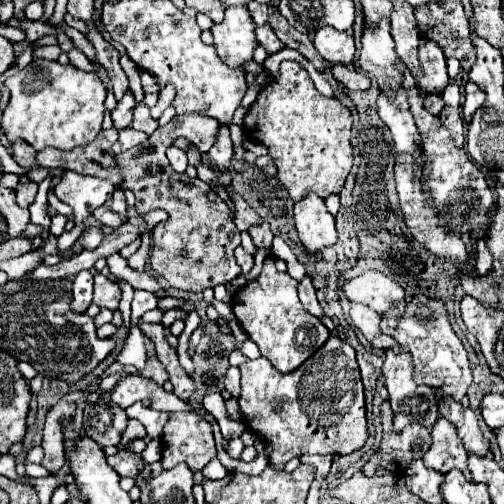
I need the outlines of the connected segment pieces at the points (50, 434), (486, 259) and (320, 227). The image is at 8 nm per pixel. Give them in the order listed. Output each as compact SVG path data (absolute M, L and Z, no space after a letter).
M60 400L58 404L54 404L46 416L46 426L44 426L44 440L42 440L42 448L46 452L42 466L48 468L50 474L56 474L60 470L60 466L64 464L64 430L62 430L62 422L64 418L72 418L76 412L76 404L74 402L66 402Z
M483 239L476 242L476 271L479 275L485 275L492 268L493 257Z
M314 192L294 204L294 220L298 236L310 254L334 244L338 238L334 216L328 212L324 200Z

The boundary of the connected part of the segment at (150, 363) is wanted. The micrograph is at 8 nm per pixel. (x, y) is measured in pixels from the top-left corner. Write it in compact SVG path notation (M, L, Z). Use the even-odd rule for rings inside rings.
M157 357L147 360L146 368L142 370L142 376L148 376L148 378L152 378L152 380L154 380L154 382L158 382L160 386L162 386L162 384L168 380L168 374L166 374L164 366L158 362Z

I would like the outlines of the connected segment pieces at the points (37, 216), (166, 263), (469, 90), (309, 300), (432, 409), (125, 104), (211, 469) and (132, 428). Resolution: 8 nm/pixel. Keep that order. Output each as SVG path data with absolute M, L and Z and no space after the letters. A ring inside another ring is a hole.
M52 176L44 178L40 184L38 184L38 194L36 194L36 200L34 204L30 204L30 222L34 224L40 224L44 228L42 232L42 238L48 236L48 226L50 226L50 216L48 216L48 188L52 184Z
M192 112L174 116L144 144L122 154L114 154L110 148L116 140L116 132L100 130L96 140L68 152L58 148L44 148L36 152L36 162L46 168L66 168L78 174L98 176L116 188L130 188L136 196L134 208L140 216L158 208L166 210L170 218L152 228L150 266L154 268L156 276L164 278L172 288L202 292L208 286L214 288L216 284L228 284L240 274L240 266L234 258L234 248L240 246L240 230L230 218L230 206L200 178L192 179L185 173L176 173L166 158L166 150L178 136L184 136L196 146L208 150L216 142L216 128L220 128L218 120Z
M472 82L466 84L464 92L466 92L466 94L464 94L464 108L462 108L462 112L464 112L464 120L470 122L470 120L472 120L472 114L474 114L478 108L484 106L486 96L484 96L482 88L480 88L478 84L472 84Z
M308 274L300 280L300 284L298 284L298 294L300 294L300 302L304 304L304 308L306 308L312 316L316 316L316 318L322 318L322 316L324 316L318 300L316 300L316 292L314 292L314 286L312 286L312 278L310 278Z
M386 350L382 374L386 378L386 388L388 388L390 404L392 404L392 412L394 412L394 430L402 430L404 426L414 424L414 422L418 422L426 428L432 428L434 422L438 420L438 404L436 404L436 398L434 398L434 390L424 386L424 384L414 382L412 358L408 356L408 352L396 354L394 350Z
M126 92L126 96L118 102L118 106L112 110L112 120L116 130L124 130L132 122L132 108L134 108L134 98L132 94Z
M214 458L214 460L208 462L208 466L202 470L202 474L204 474L206 478L214 478L214 480L218 480L218 478L224 478L224 476L228 474L228 470L226 470L226 466L224 466L218 458Z
M130 420L128 422L128 428L126 428L126 432L124 432L124 436L122 436L120 444L126 445L132 438L144 438L146 436L146 430L144 430L144 426L140 424L140 422L136 422L136 420Z

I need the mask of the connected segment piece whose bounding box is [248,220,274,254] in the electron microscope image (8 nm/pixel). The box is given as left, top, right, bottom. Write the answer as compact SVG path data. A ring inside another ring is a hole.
M260 220L260 222L254 224L248 232L250 232L254 244L256 244L258 248L268 248L268 254L270 254L270 246L272 246L272 238L274 238L274 234L272 234L268 222L266 222L266 220Z

